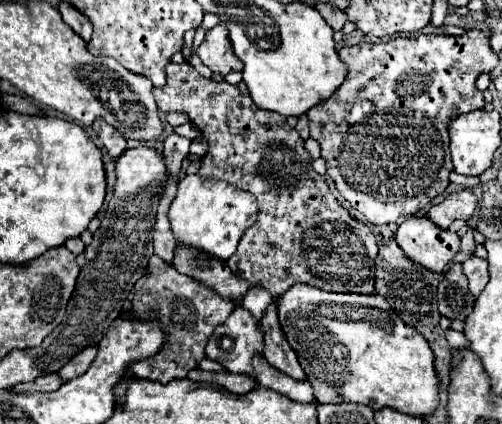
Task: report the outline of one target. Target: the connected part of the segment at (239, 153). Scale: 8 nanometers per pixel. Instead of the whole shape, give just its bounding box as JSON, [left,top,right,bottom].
[154,62,378,294]

